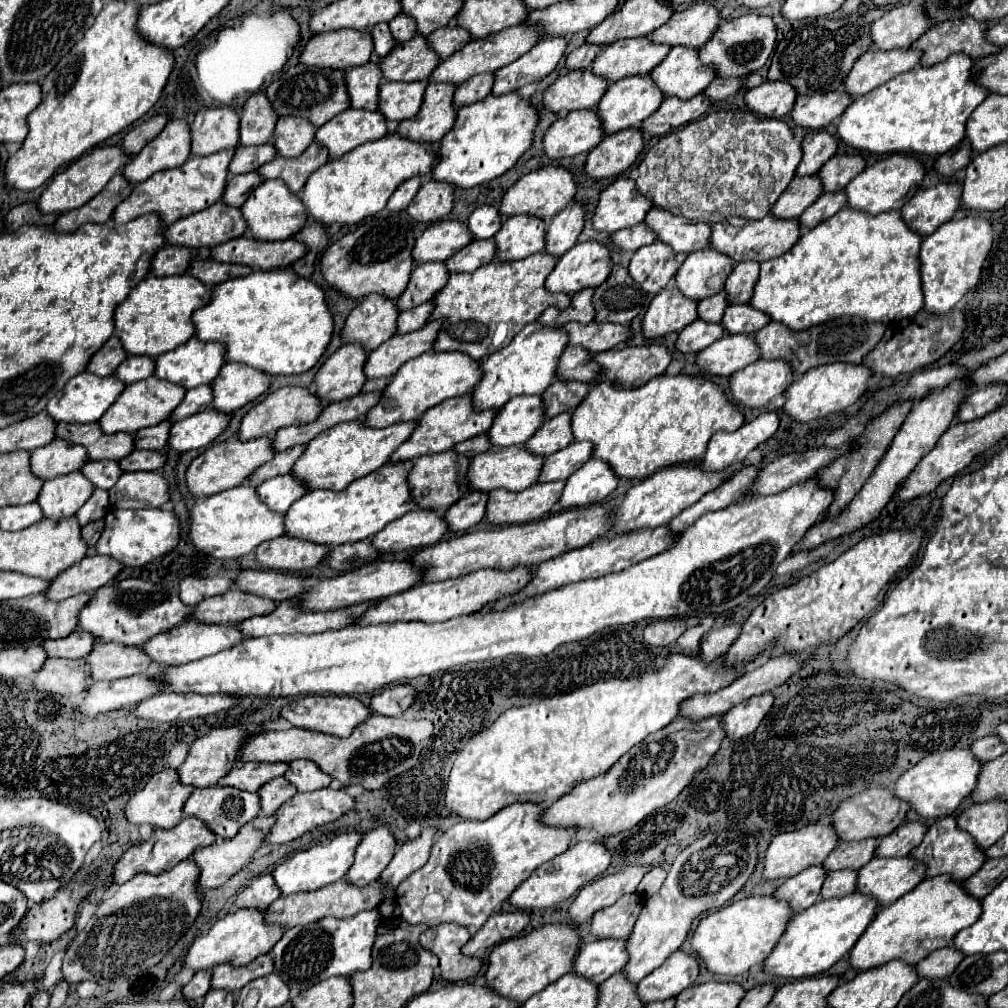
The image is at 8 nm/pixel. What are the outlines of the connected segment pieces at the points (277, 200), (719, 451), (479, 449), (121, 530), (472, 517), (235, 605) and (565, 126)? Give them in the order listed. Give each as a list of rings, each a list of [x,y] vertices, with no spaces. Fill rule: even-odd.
[[[264,180],[248,196],[248,200],[240,210],[256,240],[288,240],[292,238],[292,234],[296,234],[296,230],[302,230],[308,222],[308,212],[304,210],[304,204],[280,180]]]
[[[764,412],[756,420],[744,424],[736,432],[720,430],[710,438],[708,450],[700,466],[704,470],[724,470],[728,466],[736,466],[746,460],[748,452],[752,452],[758,444],[772,438],[778,430],[780,416],[778,412]]]
[[[478,434],[466,442],[460,442],[454,446],[454,450],[458,450],[464,456],[470,456],[470,458],[476,454],[482,454],[484,450],[488,450],[488,434]]]
[[[146,508],[146,510],[110,510],[106,514],[104,532],[96,544],[98,554],[112,556],[126,566],[144,566],[178,546],[180,522],[174,510]]]
[[[468,492],[464,498],[460,498],[444,514],[450,530],[464,532],[464,530],[476,526],[486,514],[486,502],[488,502],[488,494],[484,494],[484,492]]]
[[[238,588],[200,602],[194,608],[194,618],[204,624],[238,624],[252,616],[270,614],[272,610],[276,610],[276,602],[272,602],[270,598],[244,594]]]
[[[594,108],[570,112],[556,120],[544,136],[544,152],[548,158],[558,160],[592,150],[604,138],[600,116]]]

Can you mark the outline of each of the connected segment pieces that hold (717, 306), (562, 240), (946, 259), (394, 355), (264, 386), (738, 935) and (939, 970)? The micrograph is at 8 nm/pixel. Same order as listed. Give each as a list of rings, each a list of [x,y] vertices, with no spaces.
[[[722,290],[722,292],[718,292],[718,294],[710,296],[710,298],[700,300],[700,304],[698,304],[698,314],[700,314],[700,318],[706,320],[706,322],[720,322],[720,318],[724,316],[724,310],[726,310],[728,304],[730,304],[730,302],[728,302],[728,296],[726,296],[724,290]]]
[[[568,204],[560,214],[556,214],[546,232],[544,252],[560,258],[566,250],[570,250],[584,228],[586,214],[588,208],[584,204]]]
[[[966,216],[942,224],[934,234],[926,236],[920,248],[922,284],[924,284],[924,310],[946,314],[970,288],[980,280],[982,266],[992,248],[992,226],[978,216]]]
[[[430,320],[416,332],[396,334],[394,338],[386,340],[382,346],[368,354],[364,366],[366,378],[382,378],[396,374],[404,362],[428,352],[434,346],[436,330],[440,330],[440,322]]]
[[[228,362],[212,382],[212,406],[222,412],[238,410],[262,396],[270,388],[270,382],[272,378],[268,378],[268,374],[260,374],[260,370],[252,370],[252,366]]]
[[[748,896],[706,916],[692,936],[692,948],[706,962],[710,972],[738,976],[768,958],[776,942],[782,938],[790,918],[792,908],[788,902],[776,900],[774,896]]]
[[[948,946],[934,950],[928,958],[916,964],[916,970],[920,978],[948,978],[962,960],[964,954],[960,954],[960,950],[956,950],[954,946]]]

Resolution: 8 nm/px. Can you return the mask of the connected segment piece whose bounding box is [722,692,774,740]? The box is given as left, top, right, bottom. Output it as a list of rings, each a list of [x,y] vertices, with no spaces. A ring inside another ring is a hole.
[[[766,692],[760,696],[752,696],[742,704],[734,706],[732,710],[728,710],[722,722],[728,740],[740,740],[746,734],[752,734],[764,720],[764,716],[770,712],[772,704],[774,704],[774,696],[772,692]]]

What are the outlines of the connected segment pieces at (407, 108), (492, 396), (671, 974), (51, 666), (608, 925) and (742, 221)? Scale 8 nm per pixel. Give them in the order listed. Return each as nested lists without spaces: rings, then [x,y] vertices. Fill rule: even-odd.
[[[428,80],[420,82],[384,82],[380,86],[380,104],[378,110],[388,120],[408,120],[412,118],[424,100],[424,90]]]
[[[540,322],[526,324],[508,346],[498,350],[496,354],[488,356],[482,362],[484,378],[480,384],[472,390],[474,408],[476,410],[488,410],[488,408],[500,408],[508,398],[520,396],[520,394],[542,394],[554,380],[558,370],[560,354],[568,346],[568,332],[564,328],[550,328],[542,326]]]
[[[678,950],[638,984],[638,994],[644,1004],[674,998],[694,984],[698,972],[698,960],[692,954]]]
[[[48,658],[44,668],[34,678],[38,690],[54,694],[84,694],[88,690],[88,664],[86,660],[66,660],[66,658]]]
[[[626,894],[616,904],[602,908],[592,918],[592,936],[596,938],[628,938],[636,918],[644,906],[644,896]]]
[[[772,214],[764,216],[762,220],[746,220],[746,218],[726,218],[724,222],[718,222],[712,226],[712,238],[710,244],[722,254],[728,254],[732,260],[756,260],[766,262],[770,258],[778,258],[780,254],[786,254],[800,238],[800,222],[796,218],[774,218]]]

